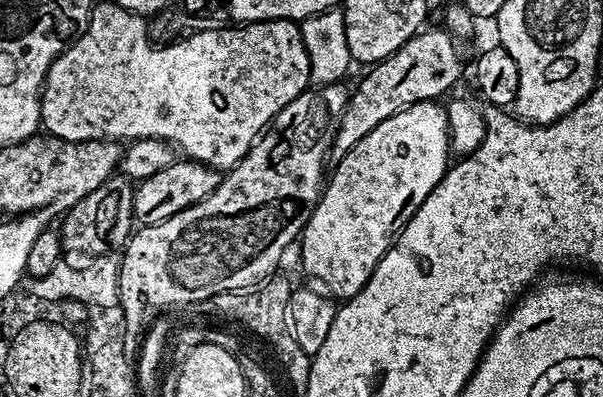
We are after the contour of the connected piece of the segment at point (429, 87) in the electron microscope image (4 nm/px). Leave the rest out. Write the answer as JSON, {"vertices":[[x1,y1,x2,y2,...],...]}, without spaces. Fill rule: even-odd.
{"vertices":[[425,28,414,34,413,38,407,40,407,44,400,46,390,58,384,58,382,62,366,69,369,71,366,72,365,79,357,87,352,87,349,103,345,105,345,114,337,126,337,134,333,137,331,154,334,159,342,158,351,148,355,148,355,144,359,144,359,140,363,140,363,136,367,136,371,128,379,128,379,124,395,116,395,112,403,112,403,108,411,108,411,104,440,99,442,97,440,94,447,93,460,80,461,58,457,55,458,43,444,28,429,29]]}

